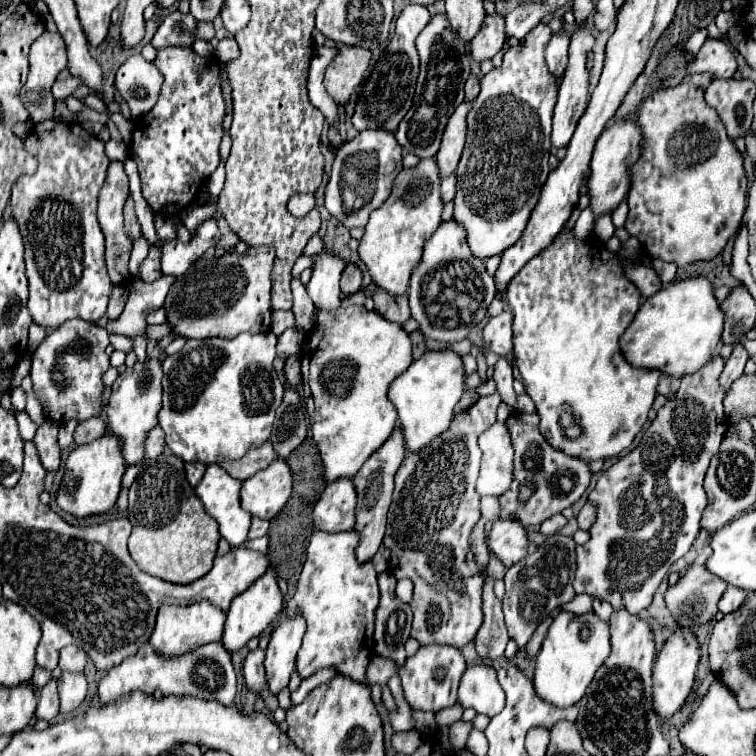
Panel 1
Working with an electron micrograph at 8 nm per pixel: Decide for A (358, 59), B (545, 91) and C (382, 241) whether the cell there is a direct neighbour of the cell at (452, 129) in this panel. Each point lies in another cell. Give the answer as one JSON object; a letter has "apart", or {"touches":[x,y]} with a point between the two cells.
{"A":"apart","B":{"touches":[465,139]},"C":{"touches":[437,168]}}

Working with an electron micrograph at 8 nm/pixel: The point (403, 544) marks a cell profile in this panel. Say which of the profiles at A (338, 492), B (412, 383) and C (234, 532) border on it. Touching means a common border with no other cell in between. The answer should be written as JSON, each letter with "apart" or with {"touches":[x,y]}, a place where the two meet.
{"A":"apart","B":{"touches":[434,438]},"C":"apart"}

